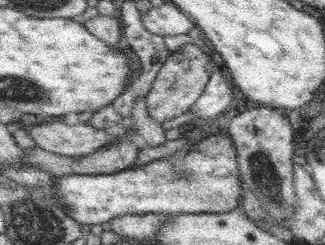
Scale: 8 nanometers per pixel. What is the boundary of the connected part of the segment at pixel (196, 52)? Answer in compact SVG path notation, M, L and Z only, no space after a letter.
M184 44L176 52L169 54L145 97L149 115L162 123L186 113L204 92L214 65L218 64L217 59L210 58L194 44Z

